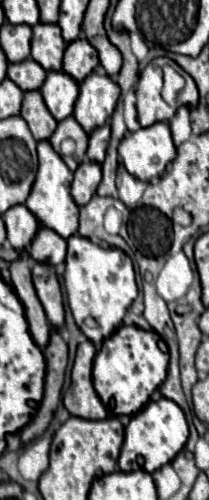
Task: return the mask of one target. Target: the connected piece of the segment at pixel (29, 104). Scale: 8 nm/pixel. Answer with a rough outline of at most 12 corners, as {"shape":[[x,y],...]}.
{"shape":[[26,91],[20,115],[36,141],[50,139],[58,121],[40,91]]}

